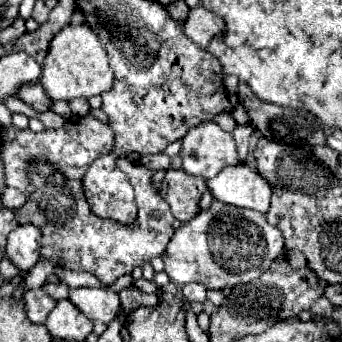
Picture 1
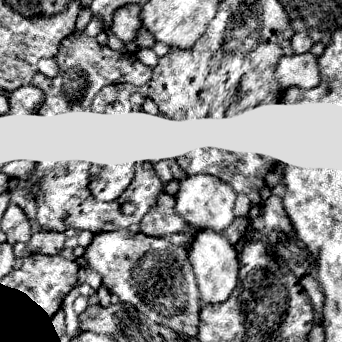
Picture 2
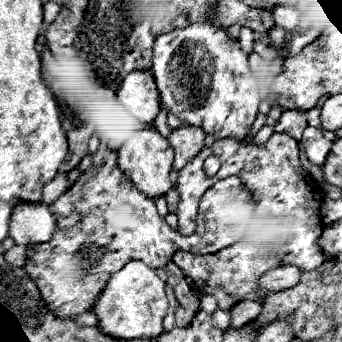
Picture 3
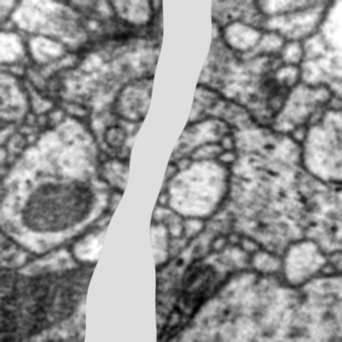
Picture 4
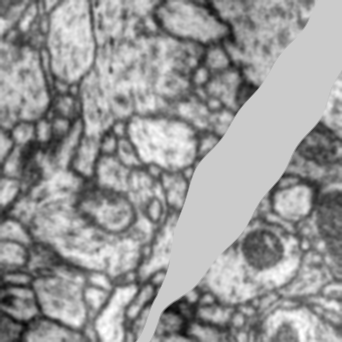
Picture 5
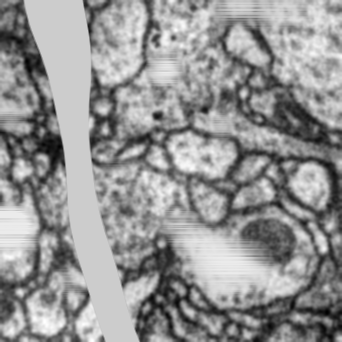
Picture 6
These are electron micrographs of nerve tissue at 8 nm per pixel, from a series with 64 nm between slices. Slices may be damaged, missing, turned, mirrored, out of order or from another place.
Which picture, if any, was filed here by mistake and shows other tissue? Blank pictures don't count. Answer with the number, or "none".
none

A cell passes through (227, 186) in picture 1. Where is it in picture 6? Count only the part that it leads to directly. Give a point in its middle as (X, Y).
(312, 185)

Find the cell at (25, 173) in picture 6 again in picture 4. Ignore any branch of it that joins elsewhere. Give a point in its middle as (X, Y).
(242, 37)

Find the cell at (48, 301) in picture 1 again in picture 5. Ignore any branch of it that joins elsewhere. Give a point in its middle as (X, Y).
(17, 301)

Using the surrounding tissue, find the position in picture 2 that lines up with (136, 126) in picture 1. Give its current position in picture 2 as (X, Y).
(170, 95)

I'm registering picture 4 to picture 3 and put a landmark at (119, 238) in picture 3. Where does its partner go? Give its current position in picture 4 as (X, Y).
(288, 190)

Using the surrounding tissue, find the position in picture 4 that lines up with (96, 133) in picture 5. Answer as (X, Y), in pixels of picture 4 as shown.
(244, 134)

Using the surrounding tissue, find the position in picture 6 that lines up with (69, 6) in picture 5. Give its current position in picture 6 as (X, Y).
(113, 9)

